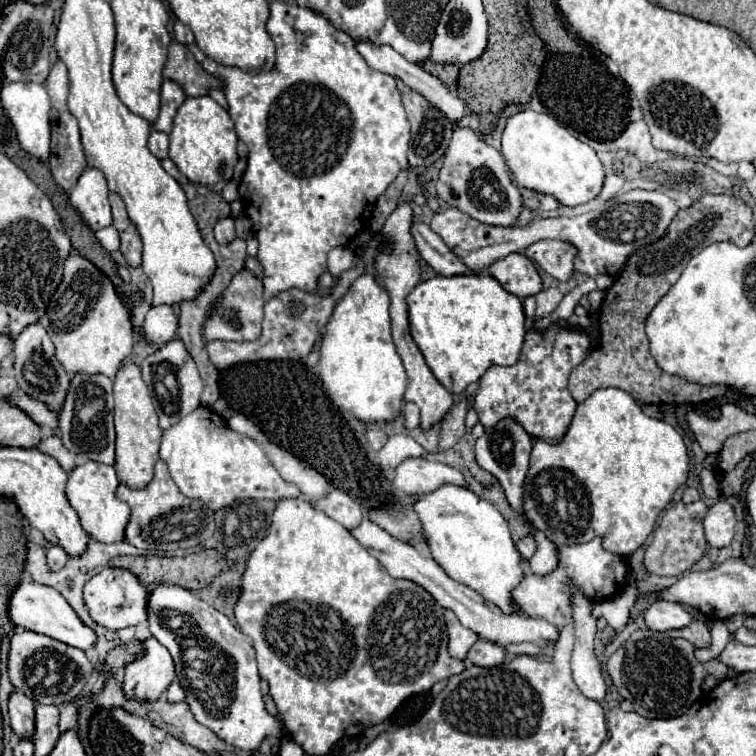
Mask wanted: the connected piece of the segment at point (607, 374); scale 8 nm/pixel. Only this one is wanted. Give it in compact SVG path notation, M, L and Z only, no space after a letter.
M708 194L700 198L688 210L680 210L668 234L654 244L648 244L636 250L622 270L620 278L606 290L602 308L600 308L600 344L594 348L582 364L578 364L570 374L570 394L576 402L586 400L594 390L600 388L620 388L628 392L640 406L646 404L700 404L714 396L724 396L728 386L700 386L688 380L682 382L680 376L666 374L650 354L648 338L644 332L646 318L660 302L662 296L676 284L682 270L688 264L688 258L696 256L702 248L714 242L732 242L736 246L748 246L754 240L754 218L752 208L746 206L740 198L730 194Z

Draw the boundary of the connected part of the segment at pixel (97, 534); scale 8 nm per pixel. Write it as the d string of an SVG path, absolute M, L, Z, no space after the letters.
M88 460L84 464L78 464L68 476L68 484L66 484L68 502L78 512L82 528L100 542L118 542L124 538L124 526L128 524L130 510L126 502L116 500L114 496L116 486L118 486L116 470L102 462Z

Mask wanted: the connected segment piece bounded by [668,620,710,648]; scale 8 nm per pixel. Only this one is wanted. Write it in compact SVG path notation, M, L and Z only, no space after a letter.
M694 620L692 626L686 626L684 630L670 630L668 632L672 638L684 638L690 640L698 648L708 648L710 646L710 630L704 622Z

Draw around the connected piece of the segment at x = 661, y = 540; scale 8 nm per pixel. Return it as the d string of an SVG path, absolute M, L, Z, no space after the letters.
M702 500L692 502L692 504L676 502L664 510L664 514L658 522L658 528L654 530L654 538L644 554L644 566L648 568L650 574L680 576L680 574L688 572L704 556L704 552L708 550L708 542L704 538L704 530L702 530L702 520L704 520L706 512L708 512L708 508Z

